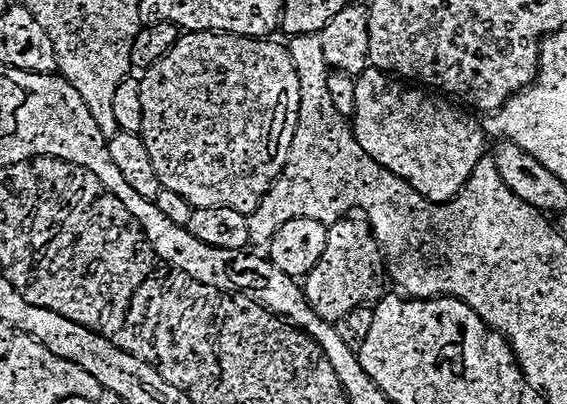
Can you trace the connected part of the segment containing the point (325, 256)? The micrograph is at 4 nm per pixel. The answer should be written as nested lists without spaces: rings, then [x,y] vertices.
[[[348,215],[346,217],[341,217],[337,221],[332,221],[327,225],[327,239],[325,241],[325,251],[321,253],[321,259],[317,259],[317,267],[313,267],[313,271],[309,271],[305,280],[302,282],[301,288],[303,293],[307,296],[307,301],[311,304],[319,315],[324,317],[325,320],[332,323],[339,323],[339,320],[343,316],[354,314],[355,310],[366,306],[368,303],[378,302],[379,298],[384,296],[385,290],[383,289],[387,285],[387,273],[383,270],[383,265],[385,266],[385,253],[381,248],[380,238],[371,230],[370,224],[362,216],[355,217],[356,215]]]

